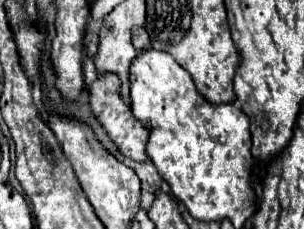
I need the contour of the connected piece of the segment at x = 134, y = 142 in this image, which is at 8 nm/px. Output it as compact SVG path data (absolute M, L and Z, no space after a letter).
M106 74L106 76L98 76L98 80L90 86L90 108L96 116L96 120L102 124L102 128L106 130L108 138L116 144L116 148L120 150L120 154L124 154L126 158L132 158L136 162L146 162L146 144L148 144L148 132L146 128L132 116L132 110L128 108L128 104L124 104L124 100L118 94L120 88L120 80L114 74Z

